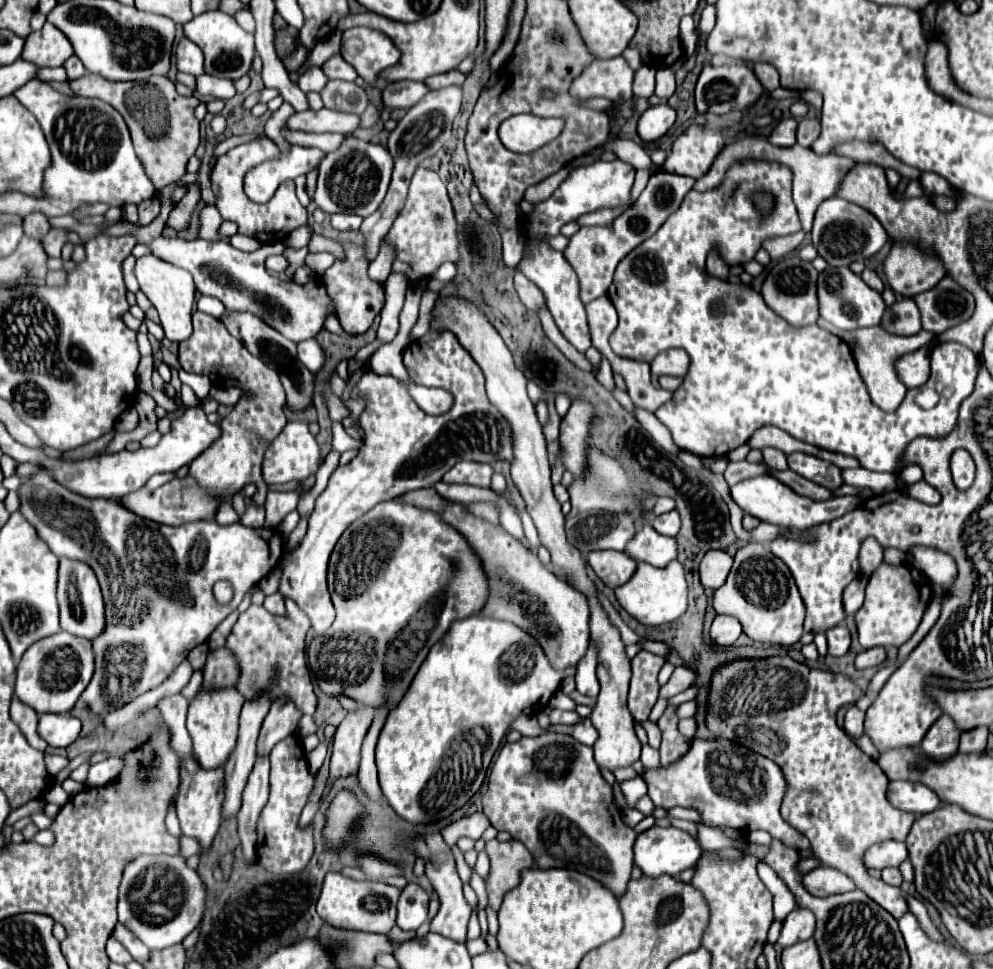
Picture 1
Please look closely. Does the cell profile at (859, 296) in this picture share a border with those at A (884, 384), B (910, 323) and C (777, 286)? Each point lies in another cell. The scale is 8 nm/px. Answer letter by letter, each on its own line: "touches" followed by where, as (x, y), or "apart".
A: touches (856, 328)
B: touches (883, 315)
C: touches (816, 288)

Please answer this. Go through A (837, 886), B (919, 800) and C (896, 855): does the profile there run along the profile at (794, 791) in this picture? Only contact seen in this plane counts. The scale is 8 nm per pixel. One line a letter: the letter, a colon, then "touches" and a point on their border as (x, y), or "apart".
A: touches (841, 872)
B: touches (896, 806)
C: touches (876, 844)

